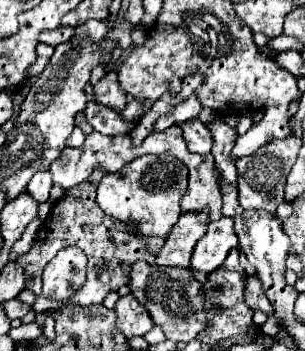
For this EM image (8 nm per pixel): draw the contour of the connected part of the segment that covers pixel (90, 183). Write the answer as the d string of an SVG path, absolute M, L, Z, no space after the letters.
M95 169L89 175L87 181L79 183L75 189L69 189L67 197L53 205L47 221L37 231L37 239L33 241L31 251L17 259L19 265L23 265L23 269L27 273L27 289L31 289L37 295L37 301L33 305L33 309L37 313L43 313L43 311L49 311L49 309L59 309L57 301L47 299L41 293L41 273L43 273L45 265L51 261L51 257L57 255L59 247L77 245L79 249L83 249L83 253L89 259L87 261L85 285L79 289L79 293L69 297L71 305L81 305L81 307L103 303L107 293L117 291L119 287L127 285L129 271L131 271L131 265L135 261L143 259L149 265L153 265L155 263L155 253L163 247L161 237L131 237L123 229L123 225L119 225L119 221L111 221L111 217L107 217L99 209L99 205L95 203L95 197L97 197L97 185L99 185L99 181L105 173L107 171L103 171L103 169Z

